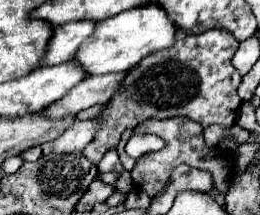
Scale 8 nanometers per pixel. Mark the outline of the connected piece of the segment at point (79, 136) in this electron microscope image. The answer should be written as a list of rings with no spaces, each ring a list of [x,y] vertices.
[[[100,119],[76,121],[74,125],[70,125],[66,129],[64,135],[60,135],[54,141],[48,141],[48,143],[42,143],[38,147],[24,151],[22,157],[26,161],[36,161],[36,159],[50,155],[50,153],[82,153],[84,147],[94,139],[98,129],[100,129]]]

